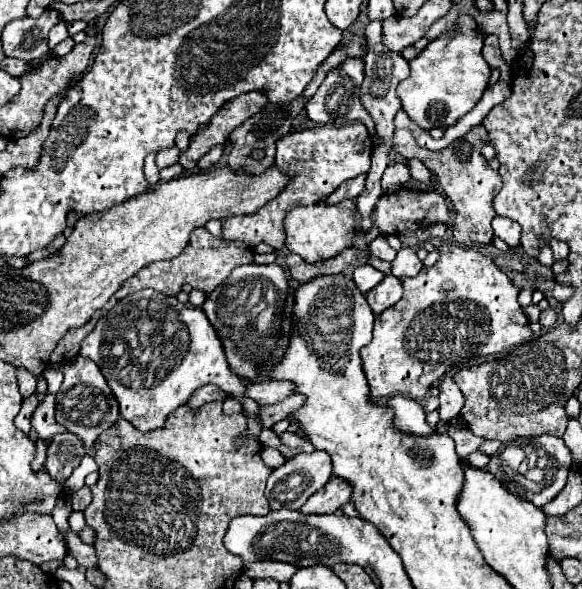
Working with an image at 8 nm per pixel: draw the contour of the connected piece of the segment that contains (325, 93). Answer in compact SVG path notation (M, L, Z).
M345 58L343 64L335 66L333 70L327 72L325 80L321 82L319 90L313 94L313 98L305 104L307 116L319 124L329 124L329 126L343 126L351 122L363 122L371 134L375 134L375 126L367 110L359 102L359 92L361 92L361 82L365 78L363 74L365 62L361 58Z

